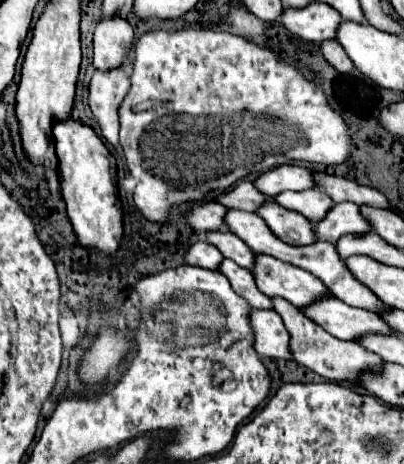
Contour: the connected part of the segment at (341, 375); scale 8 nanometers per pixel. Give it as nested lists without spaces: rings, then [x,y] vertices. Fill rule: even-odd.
[[[273,298],[273,308],[275,308],[275,312],[281,314],[281,318],[285,322],[285,328],[291,334],[291,352],[293,352],[293,358],[301,366],[313,370],[315,374],[319,374],[319,376],[323,376],[327,380],[357,384],[357,380],[359,380],[359,376],[363,372],[383,368],[383,360],[379,356],[375,356],[373,352],[369,352],[367,348],[363,348],[357,342],[343,342],[343,340],[331,336],[327,330],[323,330],[313,320],[309,320],[303,312],[299,312],[291,302]]]

